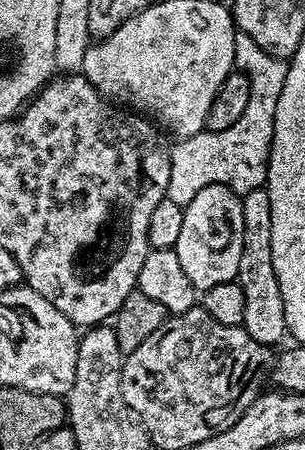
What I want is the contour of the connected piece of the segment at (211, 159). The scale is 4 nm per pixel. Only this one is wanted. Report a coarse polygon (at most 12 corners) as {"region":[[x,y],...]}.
{"region":[[236,30],[245,114],[171,147],[166,198],[266,184],[288,60]]}

